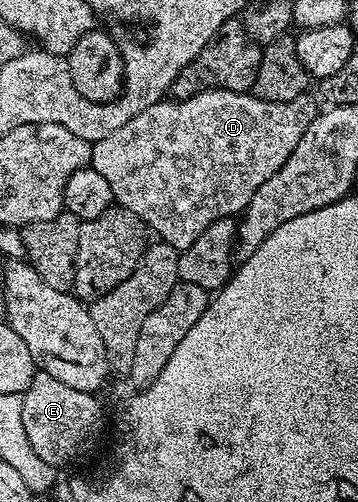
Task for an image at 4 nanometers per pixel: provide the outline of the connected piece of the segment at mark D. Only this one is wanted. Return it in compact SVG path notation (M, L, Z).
M211 88L187 100L163 98L129 118L113 134L94 141L89 166L109 182L118 207L133 210L162 243L182 250L193 246L197 234L213 222L238 217L261 185L285 166L285 158L293 154L293 146L301 142L301 134L312 122L309 97L304 94L293 102L269 102L251 92Z

